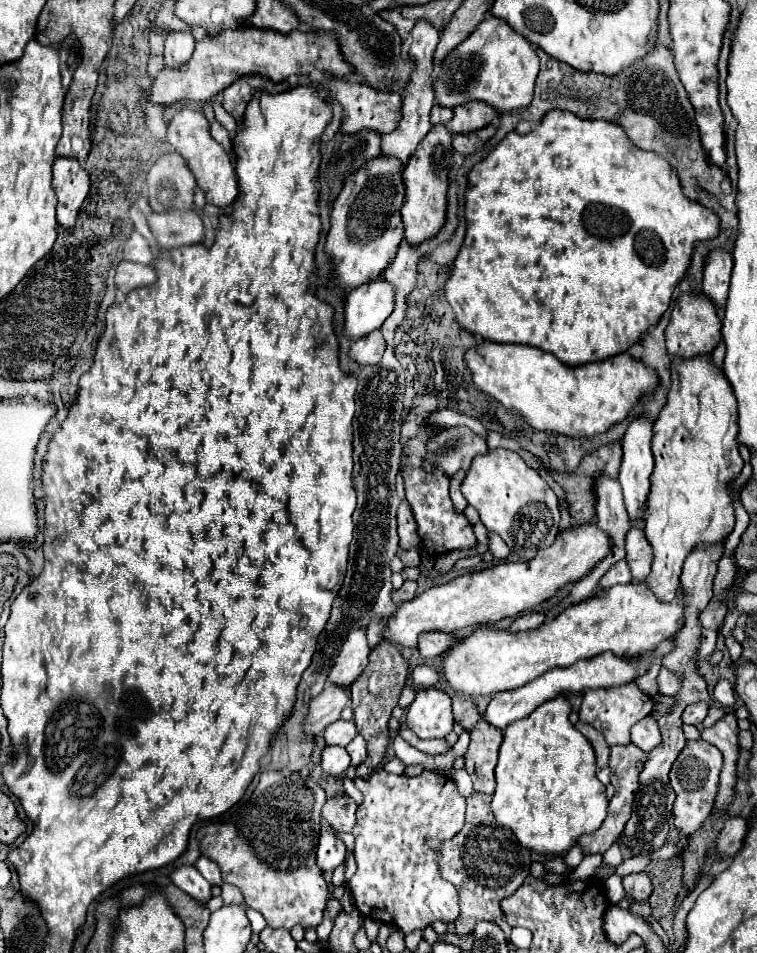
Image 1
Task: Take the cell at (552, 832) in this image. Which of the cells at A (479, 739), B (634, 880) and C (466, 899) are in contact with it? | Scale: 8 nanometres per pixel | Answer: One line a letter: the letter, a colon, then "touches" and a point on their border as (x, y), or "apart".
A: touches (497, 763)
B: apart
C: touches (506, 827)

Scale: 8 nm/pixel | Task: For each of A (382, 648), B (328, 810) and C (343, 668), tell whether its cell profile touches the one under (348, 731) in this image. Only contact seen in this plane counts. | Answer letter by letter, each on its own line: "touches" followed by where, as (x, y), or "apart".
A: touches (355, 725)
B: apart
C: apart

